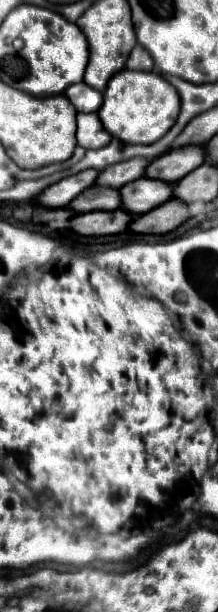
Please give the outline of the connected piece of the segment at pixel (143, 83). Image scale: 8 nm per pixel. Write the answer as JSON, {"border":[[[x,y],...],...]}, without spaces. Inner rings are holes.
{"border":[[[120,70],[108,82],[104,90],[104,104],[98,110],[98,116],[114,138],[126,144],[140,144],[140,142],[156,142],[160,140],[176,122],[180,110],[180,96],[178,92],[156,72],[134,72],[134,70]]]}

